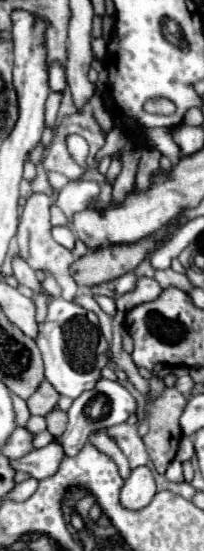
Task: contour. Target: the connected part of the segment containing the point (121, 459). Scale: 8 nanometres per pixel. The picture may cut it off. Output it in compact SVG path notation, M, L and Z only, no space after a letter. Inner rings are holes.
M94 431L88 439L94 447L98 447L102 453L106 453L120 469L120 475L128 475L130 473L130 465L128 465L128 459L126 455L120 451L120 447L106 435L106 431Z

